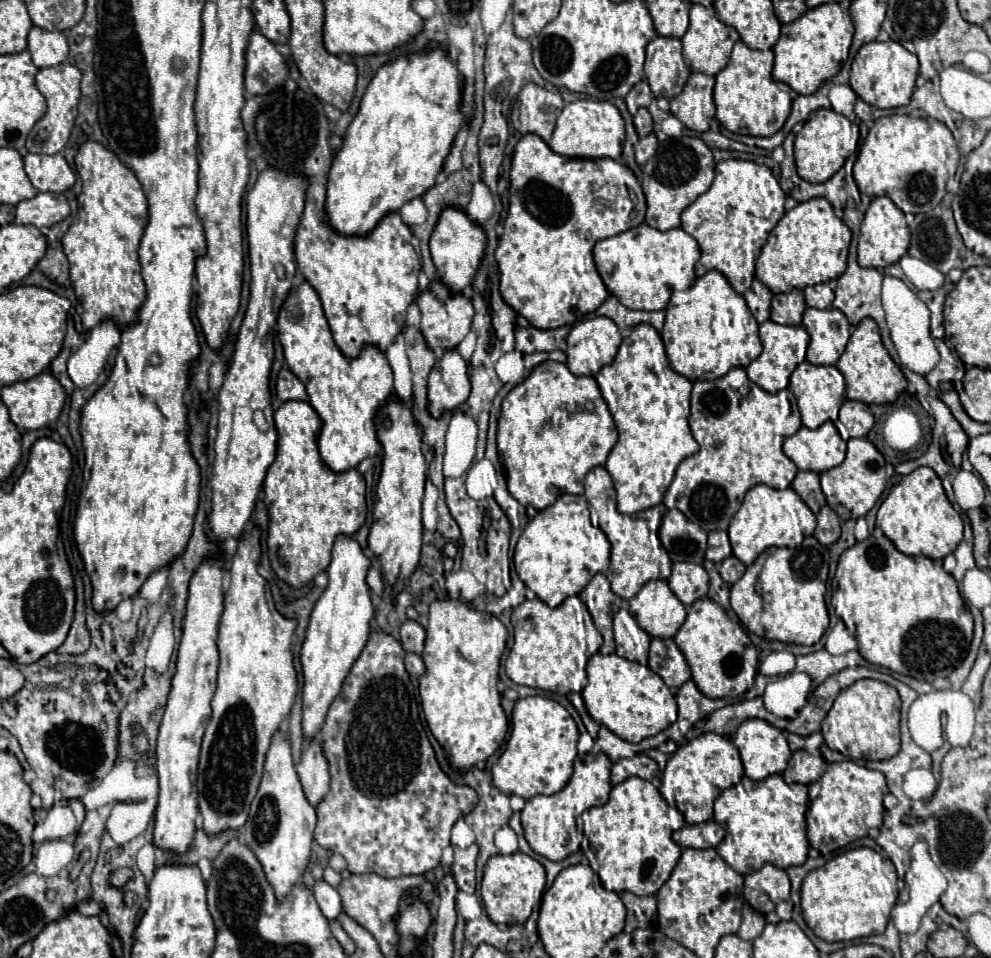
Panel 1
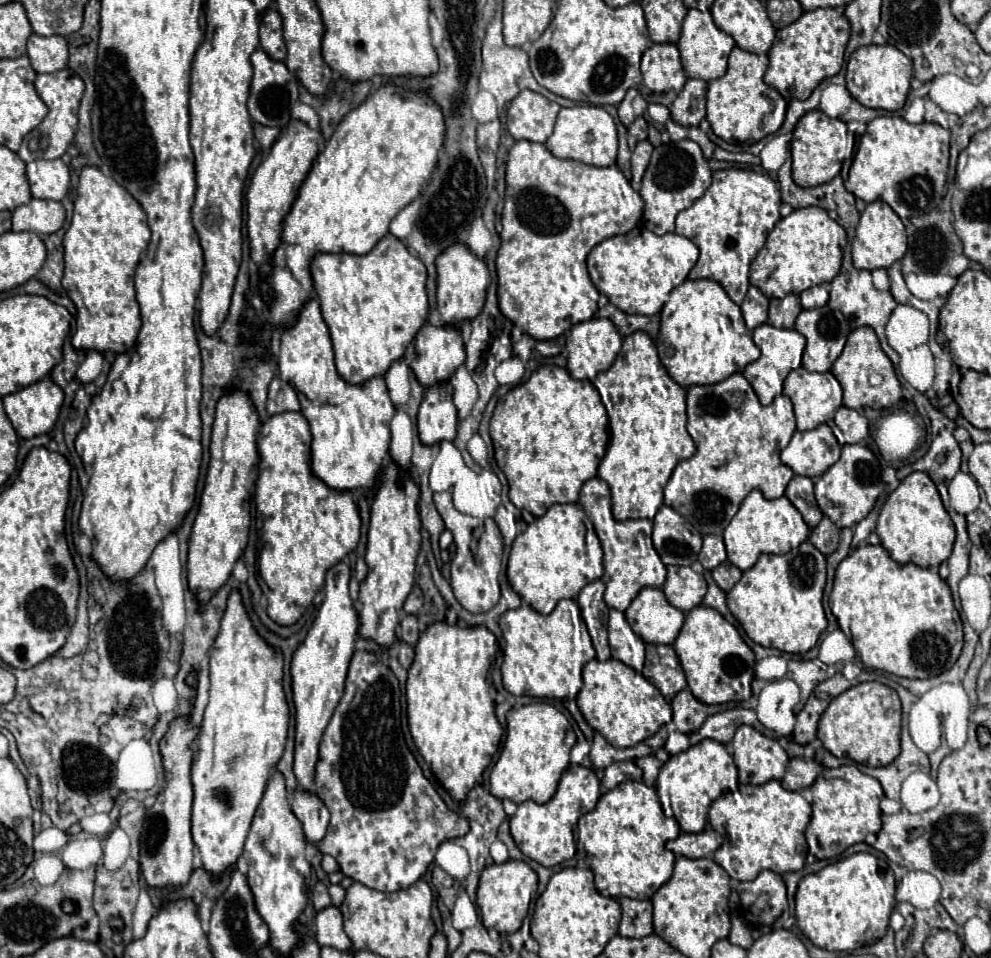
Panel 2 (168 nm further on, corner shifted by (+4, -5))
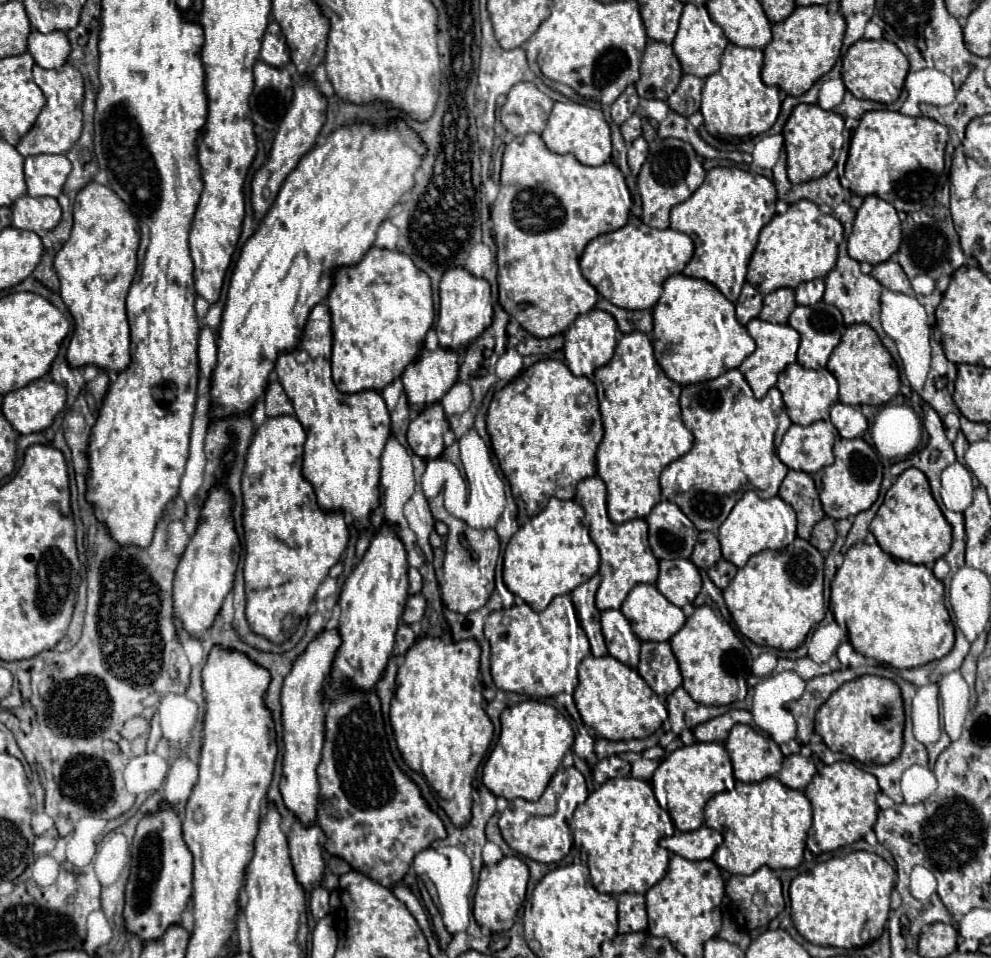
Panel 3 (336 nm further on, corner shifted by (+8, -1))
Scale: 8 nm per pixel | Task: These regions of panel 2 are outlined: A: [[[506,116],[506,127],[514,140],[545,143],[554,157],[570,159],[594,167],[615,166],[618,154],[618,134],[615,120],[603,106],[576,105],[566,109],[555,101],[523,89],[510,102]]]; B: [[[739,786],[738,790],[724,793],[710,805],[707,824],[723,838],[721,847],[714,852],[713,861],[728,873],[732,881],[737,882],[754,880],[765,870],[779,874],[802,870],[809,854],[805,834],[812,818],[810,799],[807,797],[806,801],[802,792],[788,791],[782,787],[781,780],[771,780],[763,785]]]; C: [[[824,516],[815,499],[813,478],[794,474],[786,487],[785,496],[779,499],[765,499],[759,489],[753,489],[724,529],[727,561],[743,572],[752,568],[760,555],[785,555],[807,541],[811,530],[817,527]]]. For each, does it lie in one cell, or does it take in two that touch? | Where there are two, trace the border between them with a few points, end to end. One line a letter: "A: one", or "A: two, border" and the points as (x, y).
A: two, border (560, 107), (552, 132), (545, 142)
B: one
C: two, border (785, 496), (801, 515), (805, 524), (811, 529)

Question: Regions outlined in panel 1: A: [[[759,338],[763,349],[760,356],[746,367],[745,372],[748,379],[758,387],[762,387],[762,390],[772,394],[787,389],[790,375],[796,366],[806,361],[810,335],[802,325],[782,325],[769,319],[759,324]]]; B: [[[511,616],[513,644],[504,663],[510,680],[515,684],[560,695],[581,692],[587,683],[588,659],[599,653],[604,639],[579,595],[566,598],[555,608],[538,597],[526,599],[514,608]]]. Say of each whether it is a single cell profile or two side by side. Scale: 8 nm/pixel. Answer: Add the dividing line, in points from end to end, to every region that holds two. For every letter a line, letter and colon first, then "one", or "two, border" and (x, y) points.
A: one
B: one

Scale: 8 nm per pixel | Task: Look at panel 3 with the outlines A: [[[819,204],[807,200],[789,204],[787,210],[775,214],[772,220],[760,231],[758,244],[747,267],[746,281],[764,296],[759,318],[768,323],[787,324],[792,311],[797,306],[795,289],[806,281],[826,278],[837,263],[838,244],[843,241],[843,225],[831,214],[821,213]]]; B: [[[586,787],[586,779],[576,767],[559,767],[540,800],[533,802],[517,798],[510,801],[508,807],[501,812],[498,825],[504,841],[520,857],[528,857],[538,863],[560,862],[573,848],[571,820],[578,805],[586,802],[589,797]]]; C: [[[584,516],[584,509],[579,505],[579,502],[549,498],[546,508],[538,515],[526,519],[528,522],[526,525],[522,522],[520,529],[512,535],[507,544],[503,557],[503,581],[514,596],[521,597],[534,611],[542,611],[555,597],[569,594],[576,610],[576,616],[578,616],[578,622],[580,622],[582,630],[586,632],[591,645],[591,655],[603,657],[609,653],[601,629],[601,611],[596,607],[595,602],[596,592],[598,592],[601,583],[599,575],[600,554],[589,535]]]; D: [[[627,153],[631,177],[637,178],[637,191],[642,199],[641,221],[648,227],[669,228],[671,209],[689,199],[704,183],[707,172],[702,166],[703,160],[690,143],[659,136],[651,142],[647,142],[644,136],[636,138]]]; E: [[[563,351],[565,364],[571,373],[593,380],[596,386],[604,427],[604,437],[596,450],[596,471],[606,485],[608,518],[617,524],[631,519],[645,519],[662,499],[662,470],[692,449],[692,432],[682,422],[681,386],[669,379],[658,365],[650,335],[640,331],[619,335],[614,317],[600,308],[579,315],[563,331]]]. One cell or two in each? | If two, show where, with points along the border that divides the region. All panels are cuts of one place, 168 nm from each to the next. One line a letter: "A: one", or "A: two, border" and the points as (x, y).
A: two, border (794, 290), (789, 287), (781, 287), (762, 295)
B: one
C: two, border (598, 574), (594, 574), (589, 579), (586, 579), (568, 593)
D: two, border (649, 142), (648, 152), (639, 169), (637, 178)
E: two, border (619, 335), (611, 358), (593, 374), (593, 379)

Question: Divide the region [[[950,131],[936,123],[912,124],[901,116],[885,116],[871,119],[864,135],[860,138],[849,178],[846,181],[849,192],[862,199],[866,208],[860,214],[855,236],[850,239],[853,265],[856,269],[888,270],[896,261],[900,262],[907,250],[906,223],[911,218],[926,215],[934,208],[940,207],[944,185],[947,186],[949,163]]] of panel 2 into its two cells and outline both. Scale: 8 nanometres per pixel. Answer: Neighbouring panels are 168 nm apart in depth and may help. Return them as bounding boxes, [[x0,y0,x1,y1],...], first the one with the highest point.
[[849,116,950,220],[850,201,907,270]]

